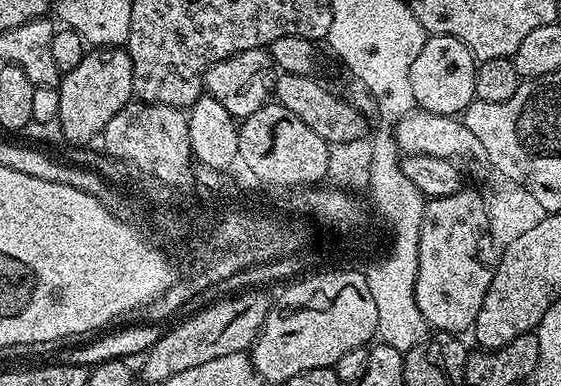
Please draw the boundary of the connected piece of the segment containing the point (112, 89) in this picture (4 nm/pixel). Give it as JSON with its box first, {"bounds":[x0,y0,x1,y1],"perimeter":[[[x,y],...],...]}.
{"bounds":[59,47,135,144],"perimeter":[[[92,47],[71,69],[62,73],[59,81],[60,133],[62,139],[72,140],[75,144],[83,144],[86,140],[98,137],[105,130],[109,118],[117,114],[117,110],[132,103],[135,87],[133,86],[133,62],[129,58],[126,47],[97,48]]]}

